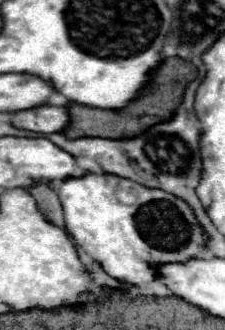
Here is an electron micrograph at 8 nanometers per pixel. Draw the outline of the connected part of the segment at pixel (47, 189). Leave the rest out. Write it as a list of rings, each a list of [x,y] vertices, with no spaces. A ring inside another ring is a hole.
[[[40,181],[38,185],[32,185],[28,187],[28,193],[34,197],[38,209],[44,213],[46,221],[60,227],[62,231],[66,231],[64,227],[64,215],[62,215],[62,207],[60,207],[60,201],[58,201],[58,195],[54,193],[54,187],[52,183],[46,183],[46,181]]]

